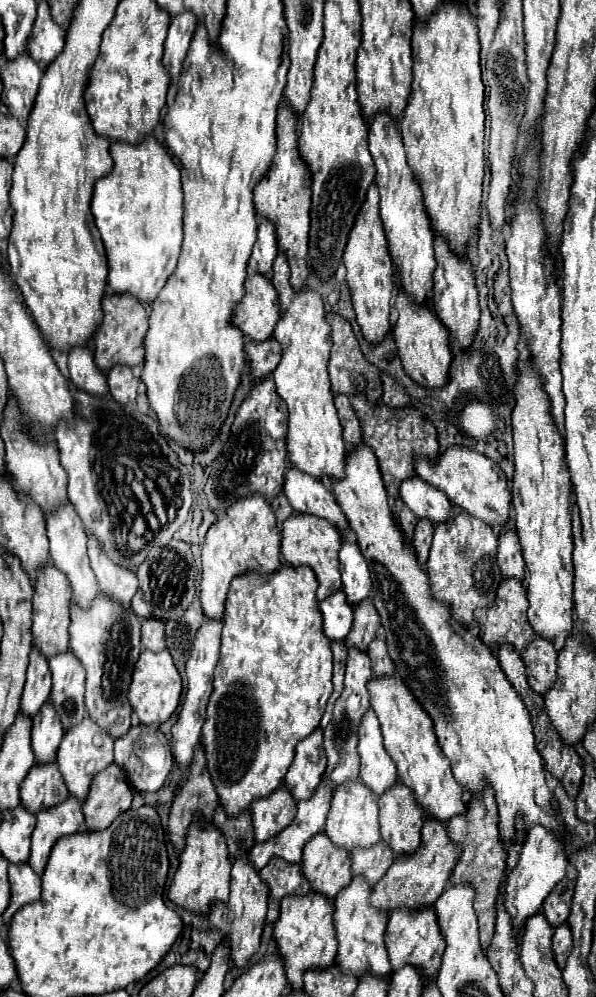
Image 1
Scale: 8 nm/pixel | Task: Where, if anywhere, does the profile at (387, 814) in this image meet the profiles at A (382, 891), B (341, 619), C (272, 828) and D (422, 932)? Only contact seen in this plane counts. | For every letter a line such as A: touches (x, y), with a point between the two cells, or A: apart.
A: touches (420, 839)
B: apart
C: apart
D: apart

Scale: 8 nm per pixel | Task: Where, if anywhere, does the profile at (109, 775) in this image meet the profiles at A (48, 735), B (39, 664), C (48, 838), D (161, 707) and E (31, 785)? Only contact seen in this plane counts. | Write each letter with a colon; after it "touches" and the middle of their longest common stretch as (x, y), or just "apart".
A: apart
B: apart
C: touches (82, 812)
D: apart
E: apart

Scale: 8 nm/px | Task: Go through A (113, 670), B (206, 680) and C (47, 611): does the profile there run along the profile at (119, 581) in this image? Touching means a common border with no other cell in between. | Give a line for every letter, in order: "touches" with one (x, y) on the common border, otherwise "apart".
A: touches (114, 601)
B: apart
C: apart

